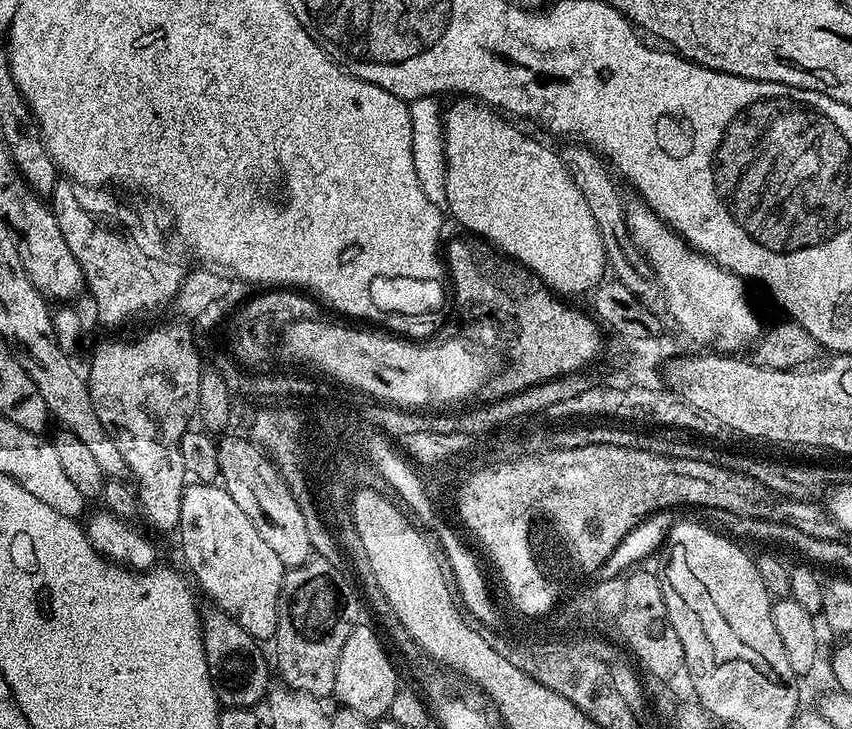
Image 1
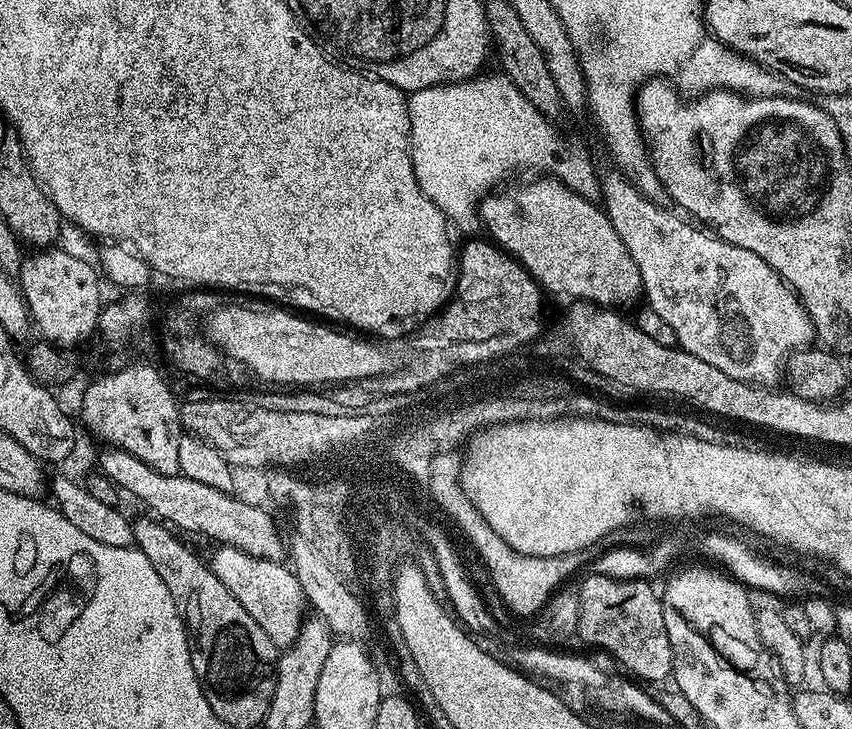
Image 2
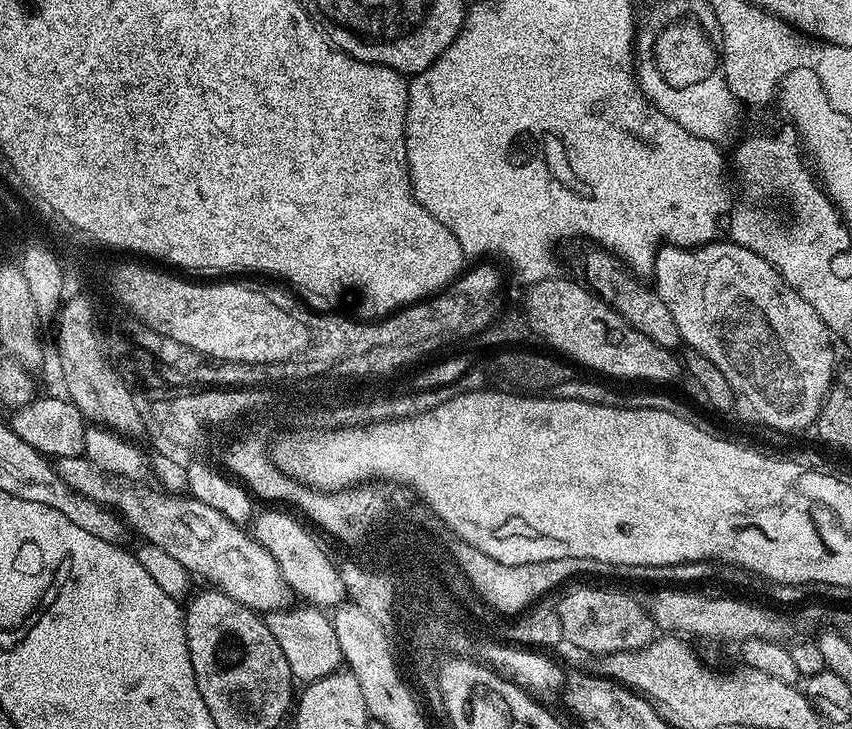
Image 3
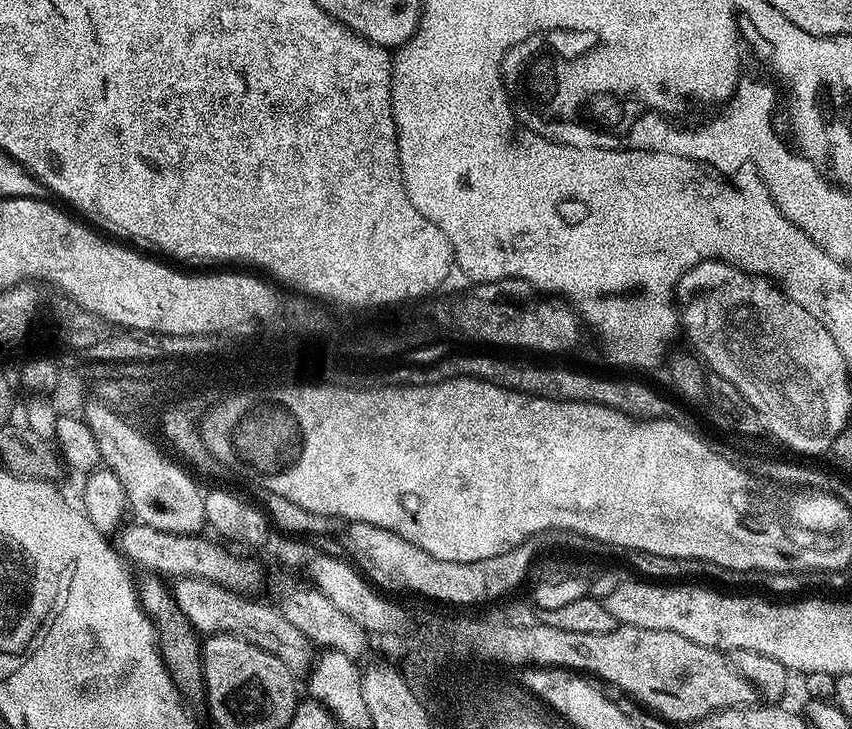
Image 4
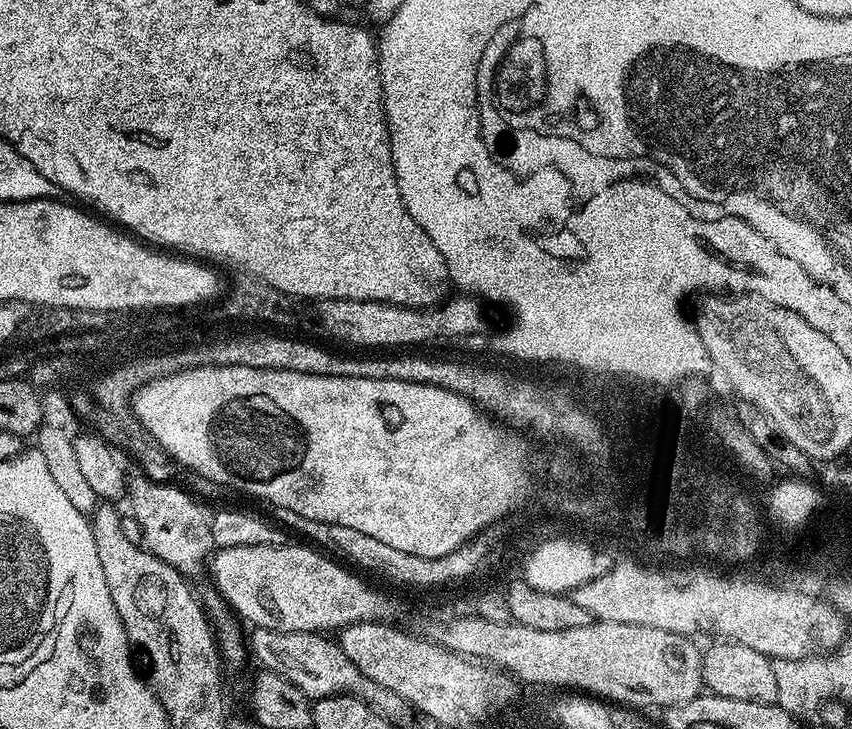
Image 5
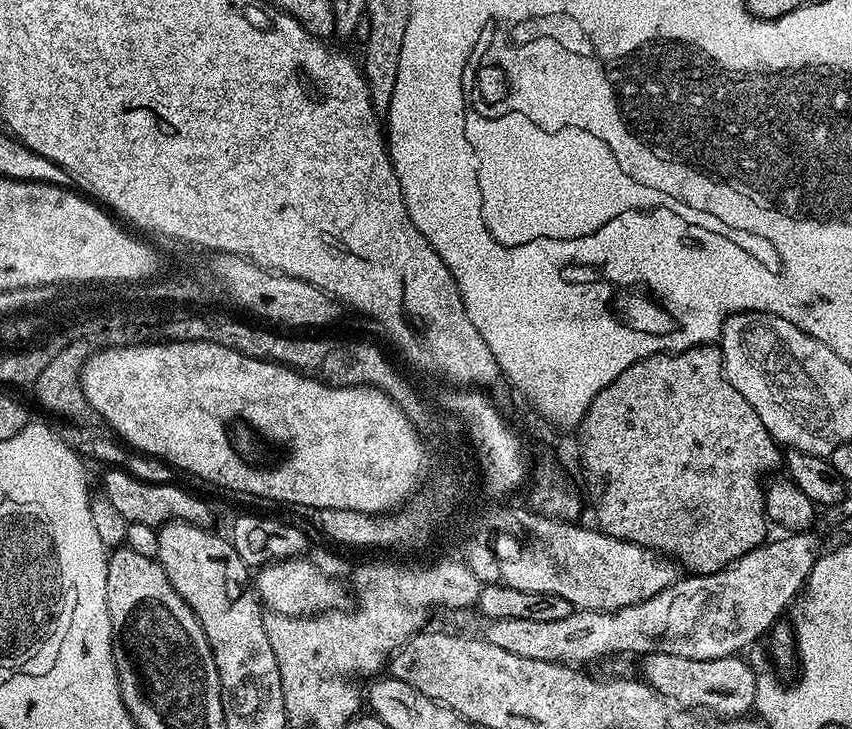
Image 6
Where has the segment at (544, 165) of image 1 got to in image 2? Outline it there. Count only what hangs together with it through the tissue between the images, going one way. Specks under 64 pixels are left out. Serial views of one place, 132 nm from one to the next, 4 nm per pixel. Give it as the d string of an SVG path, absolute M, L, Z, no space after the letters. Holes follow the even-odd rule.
M555 178L544 179L548 180L532 180L529 184L516 184L513 188L501 187L489 192L480 201L478 209L479 223L488 227L487 235L509 256L516 257L532 279L547 293L550 291L570 296L572 300L587 300L589 303L611 308L623 308L636 298L638 300L643 293L638 262L630 258L630 250L626 250L626 242L618 238L618 230L614 230L608 213L599 203L593 202L589 197L579 196L562 181Z

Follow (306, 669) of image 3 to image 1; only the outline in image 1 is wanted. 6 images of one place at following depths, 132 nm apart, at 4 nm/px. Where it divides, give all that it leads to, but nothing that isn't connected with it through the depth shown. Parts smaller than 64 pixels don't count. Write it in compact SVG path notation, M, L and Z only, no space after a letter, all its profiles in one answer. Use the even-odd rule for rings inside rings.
M192 482L185 487L182 502L180 503L179 536L180 548L184 551L184 560L188 563L189 570L192 571L193 577L191 576L191 579L193 581L196 579L200 583L201 590L213 600L211 603L226 615L235 617L237 623L241 624L257 642L271 641L276 634L276 605L280 602L280 587L284 581L286 569L283 562L278 558L278 554L274 554L274 550L270 550L270 546L266 546L262 534L258 534L258 530L254 530L254 522L250 522L250 518L246 518L246 514L242 514L242 509L236 505L234 498L230 498L230 494L223 486L216 482Z

